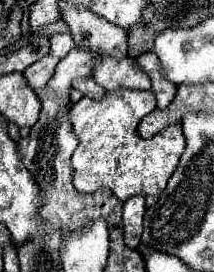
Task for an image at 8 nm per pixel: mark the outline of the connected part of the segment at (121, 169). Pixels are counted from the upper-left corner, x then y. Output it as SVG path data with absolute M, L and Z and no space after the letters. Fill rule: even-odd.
M131 89L107 91L101 101L83 97L73 105L69 119L73 123L79 145L73 151L71 165L75 169L73 185L79 193L95 193L97 189L109 187L119 201L125 201L133 195L143 195L147 207L159 199L183 155L185 137L181 125L167 127L151 139L139 137L139 121L155 107L157 99L153 91Z

